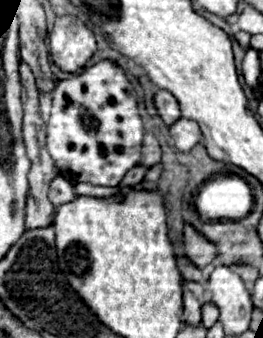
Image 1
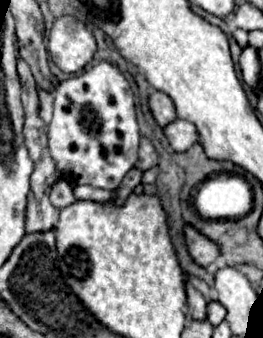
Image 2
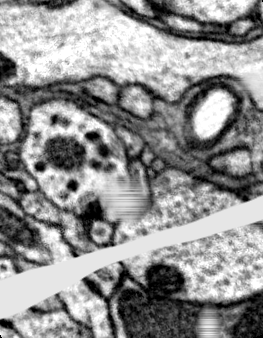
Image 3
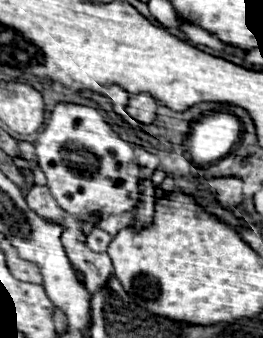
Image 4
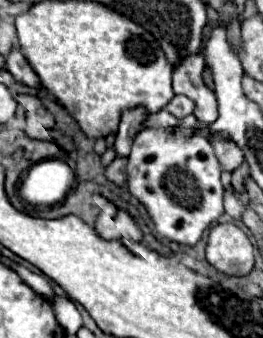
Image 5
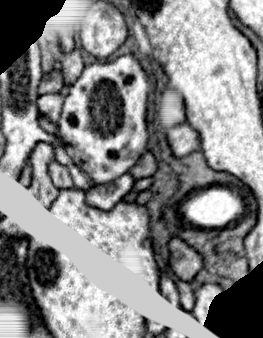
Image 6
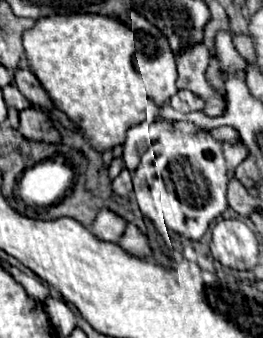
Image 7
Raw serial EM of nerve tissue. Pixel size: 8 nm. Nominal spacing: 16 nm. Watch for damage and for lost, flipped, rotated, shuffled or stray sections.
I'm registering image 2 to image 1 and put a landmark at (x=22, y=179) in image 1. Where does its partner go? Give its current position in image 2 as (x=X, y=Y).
(x=25, y=181)

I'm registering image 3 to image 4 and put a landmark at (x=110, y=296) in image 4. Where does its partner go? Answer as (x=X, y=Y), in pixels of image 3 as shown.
(x=128, y=297)

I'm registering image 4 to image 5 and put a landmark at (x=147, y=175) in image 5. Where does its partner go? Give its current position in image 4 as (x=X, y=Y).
(x=117, y=166)

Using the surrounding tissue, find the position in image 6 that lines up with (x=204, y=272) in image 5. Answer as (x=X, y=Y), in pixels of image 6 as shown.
(x=137, y=24)

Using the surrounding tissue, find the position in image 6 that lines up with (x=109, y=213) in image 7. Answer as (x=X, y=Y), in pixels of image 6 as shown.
(x=173, y=151)

